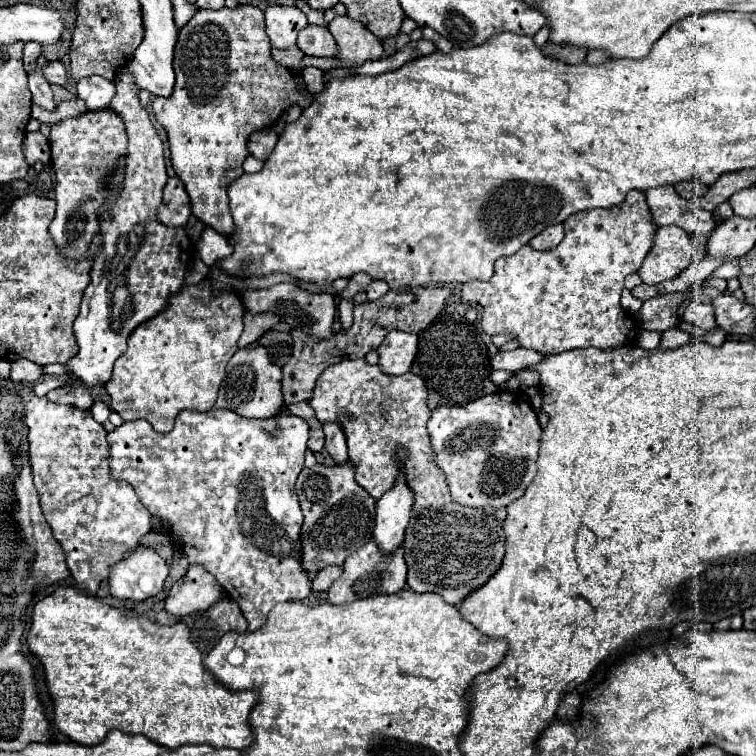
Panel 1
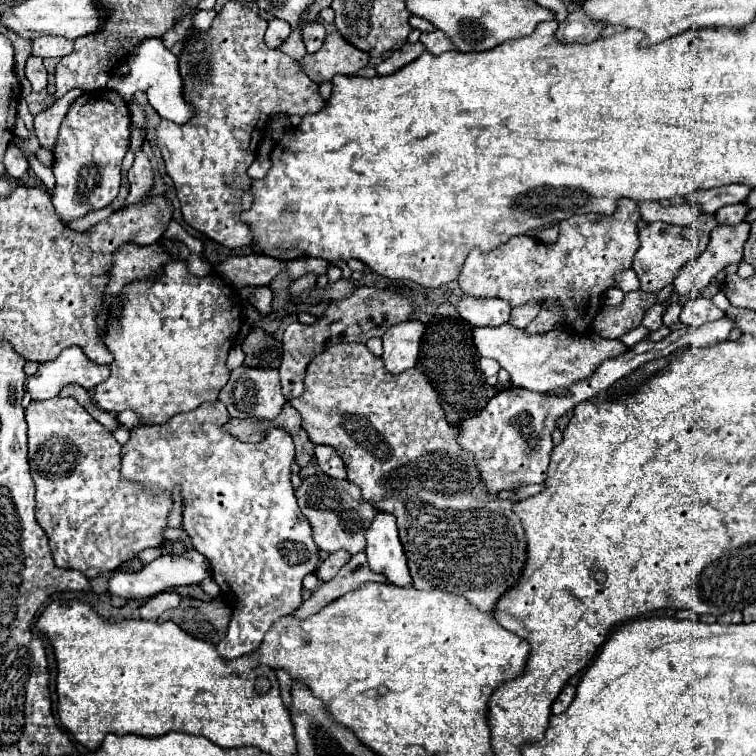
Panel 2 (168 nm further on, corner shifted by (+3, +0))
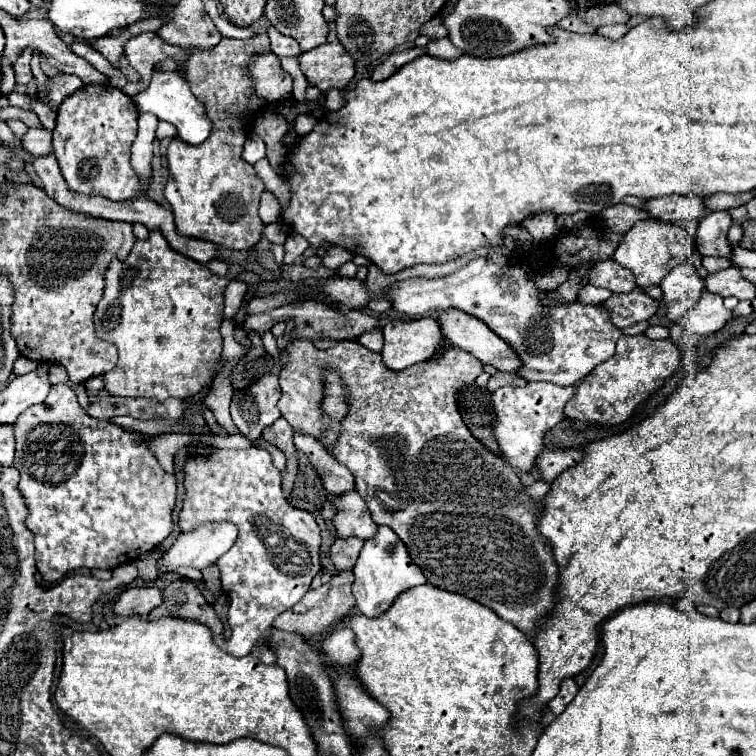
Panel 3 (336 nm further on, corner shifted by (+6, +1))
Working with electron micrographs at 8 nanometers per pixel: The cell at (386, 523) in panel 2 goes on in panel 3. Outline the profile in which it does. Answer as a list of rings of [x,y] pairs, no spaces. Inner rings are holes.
[[[379,527],[377,535],[365,541],[359,559],[353,567],[353,573],[355,573],[355,581],[353,581],[355,607],[361,615],[373,619],[381,617],[403,591],[427,583],[423,571],[419,567],[413,567],[405,543],[389,527]]]

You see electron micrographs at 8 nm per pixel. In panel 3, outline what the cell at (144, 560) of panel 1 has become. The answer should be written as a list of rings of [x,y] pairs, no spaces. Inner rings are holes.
[[[229,521],[203,523],[197,529],[193,529],[191,533],[181,533],[179,535],[175,545],[159,561],[159,575],[167,575],[167,573],[171,573],[173,567],[181,567],[181,565],[195,567],[195,569],[205,569],[205,567],[213,565],[219,555],[223,555],[227,549],[231,549],[231,545],[235,541],[237,541],[237,527],[233,523],[229,523]]]

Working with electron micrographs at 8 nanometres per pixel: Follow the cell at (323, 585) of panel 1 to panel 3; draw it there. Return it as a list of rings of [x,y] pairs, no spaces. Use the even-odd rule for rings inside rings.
[[[347,537],[347,539],[337,539],[331,545],[331,559],[335,561],[335,567],[339,571],[343,569],[353,569],[355,561],[359,557],[359,551],[363,547],[363,539],[359,537]]]

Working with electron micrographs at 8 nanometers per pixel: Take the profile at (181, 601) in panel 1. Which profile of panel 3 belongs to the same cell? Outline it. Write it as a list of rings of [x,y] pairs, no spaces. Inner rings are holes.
[[[153,585],[147,587],[127,587],[119,599],[113,605],[113,613],[115,615],[137,615],[137,617],[145,617],[151,609],[155,609],[161,603],[161,591]]]

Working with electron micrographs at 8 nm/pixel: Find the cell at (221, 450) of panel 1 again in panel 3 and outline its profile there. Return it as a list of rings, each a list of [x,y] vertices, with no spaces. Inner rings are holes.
[[[251,447],[251,449],[243,449],[243,451],[217,449],[215,453],[211,453],[211,457],[203,457],[203,459],[199,459],[199,461],[191,461],[191,459],[189,459],[189,461],[185,463],[185,469],[183,469],[183,471],[185,471],[185,491],[187,491],[187,497],[185,497],[185,501],[183,501],[183,509],[181,509],[181,515],[179,515],[179,527],[181,527],[181,531],[191,531],[191,529],[195,529],[197,525],[201,525],[203,521],[221,521],[221,519],[233,521],[233,523],[239,527],[239,539],[235,541],[235,545],[233,545],[225,555],[221,555],[221,557],[217,559],[217,567],[219,567],[219,573],[221,573],[221,585],[223,585],[223,591],[229,595],[229,603],[231,603],[231,605],[229,605],[229,627],[231,627],[233,635],[231,635],[231,639],[215,637],[215,643],[217,643],[219,647],[223,647],[223,651],[227,651],[227,653],[231,653],[231,655],[239,655],[239,657],[249,655],[249,653],[255,649],[255,645],[259,643],[259,639],[271,629],[273,619],[275,619],[277,615],[281,615],[283,611],[291,609],[295,603],[299,603],[301,597],[309,591],[309,585],[311,585],[313,577],[321,571],[321,563],[319,563],[321,529],[319,529],[315,517],[313,517],[309,511],[297,509],[297,507],[293,507],[289,501],[283,501],[281,473],[275,469],[275,465],[273,465],[273,461],[271,461],[271,455],[269,455],[269,451],[265,451],[265,449],[259,449],[259,447]]]

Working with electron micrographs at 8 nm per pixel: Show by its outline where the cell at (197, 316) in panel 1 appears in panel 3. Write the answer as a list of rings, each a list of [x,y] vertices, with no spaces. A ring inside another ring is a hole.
[[[159,229],[149,231],[147,239],[137,239],[123,261],[113,259],[105,273],[103,299],[99,301],[93,317],[95,333],[105,341],[115,343],[119,349],[119,363],[103,377],[105,391],[121,397],[153,397],[157,401],[199,395],[211,379],[223,349],[219,325],[223,315],[223,293],[231,279],[231,273],[225,277],[215,275],[209,267],[173,251]]]

